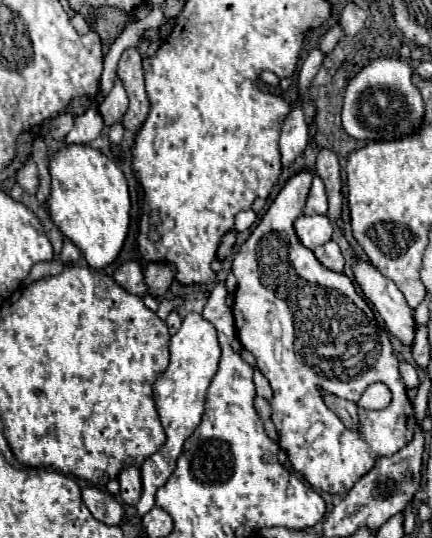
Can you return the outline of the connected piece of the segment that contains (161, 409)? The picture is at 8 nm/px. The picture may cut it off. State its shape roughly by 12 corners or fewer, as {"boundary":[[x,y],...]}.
{"boundary":[[188,313],[154,383],[166,443],[142,471],[138,515],[154,507],[202,423],[218,371],[214,325]]}

